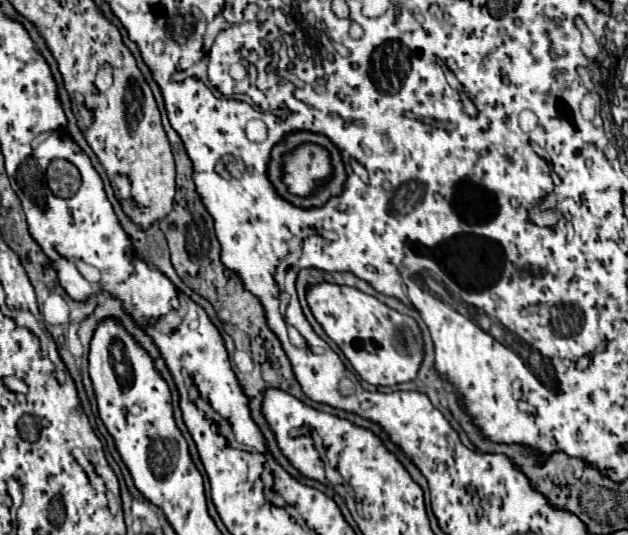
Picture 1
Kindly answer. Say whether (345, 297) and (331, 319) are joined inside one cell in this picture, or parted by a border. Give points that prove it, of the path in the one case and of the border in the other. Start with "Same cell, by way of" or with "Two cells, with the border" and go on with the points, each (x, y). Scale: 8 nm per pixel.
Same cell, by way of (337, 330), (330, 327)

